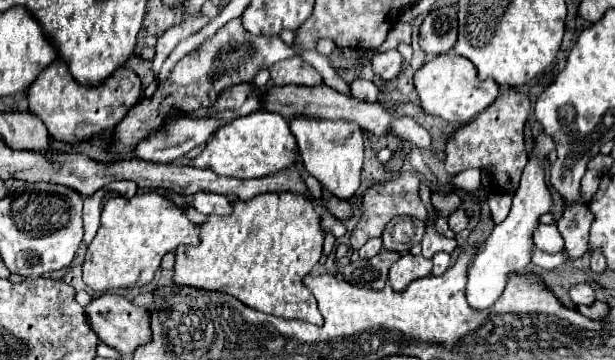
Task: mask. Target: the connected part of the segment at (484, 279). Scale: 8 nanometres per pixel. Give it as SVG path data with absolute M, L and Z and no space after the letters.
M540 130L538 136L534 138L534 150L528 156L528 164L522 172L520 184L514 192L508 218L500 226L494 226L492 234L486 238L484 246L480 248L478 256L474 258L474 262L468 270L466 298L468 298L472 308L484 310L484 308L492 306L492 302L496 302L496 298L502 294L502 290L506 286L506 274L508 272L520 272L530 264L530 252L534 248L532 232L538 226L538 218L542 214L546 214L552 206L550 190L548 190L548 184L544 180L544 164L546 164L546 156L548 156L550 150L554 150L554 142L544 130Z

